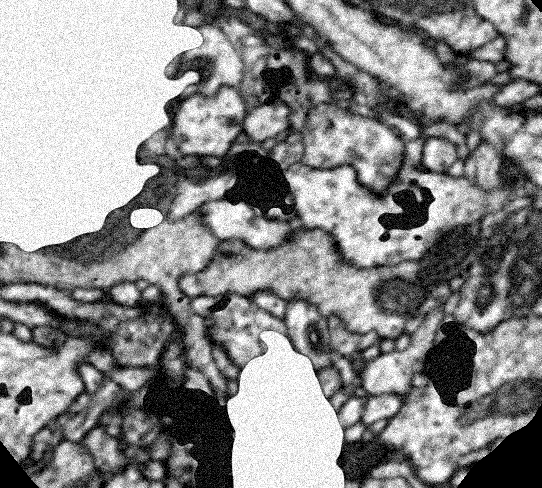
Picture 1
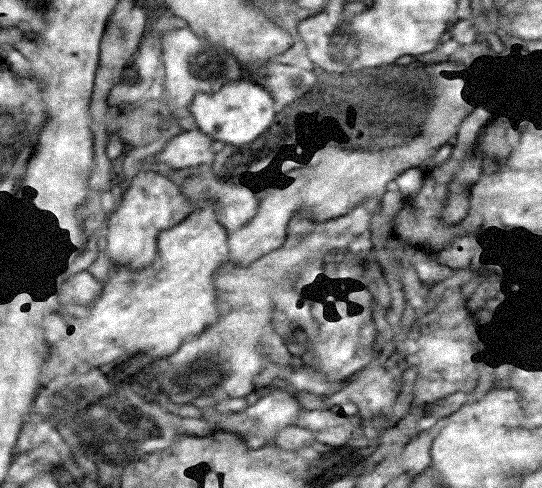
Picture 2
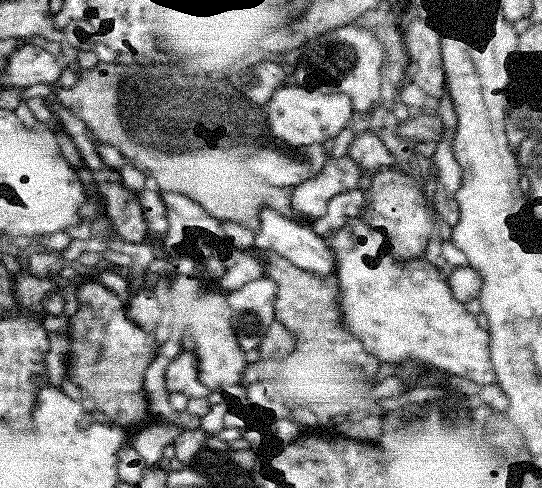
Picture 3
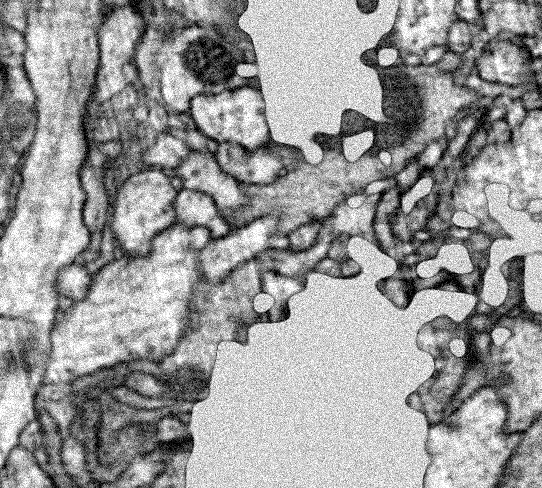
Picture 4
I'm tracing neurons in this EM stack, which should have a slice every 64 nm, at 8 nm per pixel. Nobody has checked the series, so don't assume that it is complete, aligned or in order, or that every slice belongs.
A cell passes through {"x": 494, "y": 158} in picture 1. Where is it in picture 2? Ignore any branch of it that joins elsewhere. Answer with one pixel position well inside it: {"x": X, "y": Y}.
{"x": 55, "y": 330}

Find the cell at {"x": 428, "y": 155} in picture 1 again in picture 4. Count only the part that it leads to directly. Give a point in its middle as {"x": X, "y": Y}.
{"x": 70, "y": 282}

